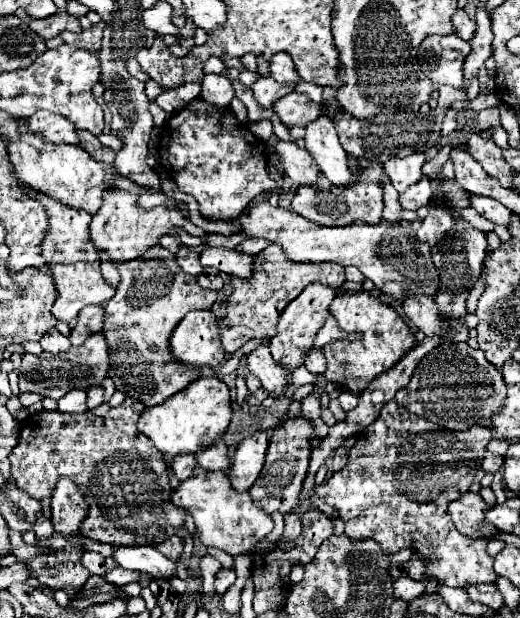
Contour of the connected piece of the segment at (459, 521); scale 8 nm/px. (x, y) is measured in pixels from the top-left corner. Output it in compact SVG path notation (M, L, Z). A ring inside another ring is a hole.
M467 491L467 495L461 495L457 501L449 503L449 517L455 523L455 527L469 537L487 537L491 539L497 531L489 523L485 523L485 511L489 505L483 501L479 493Z

